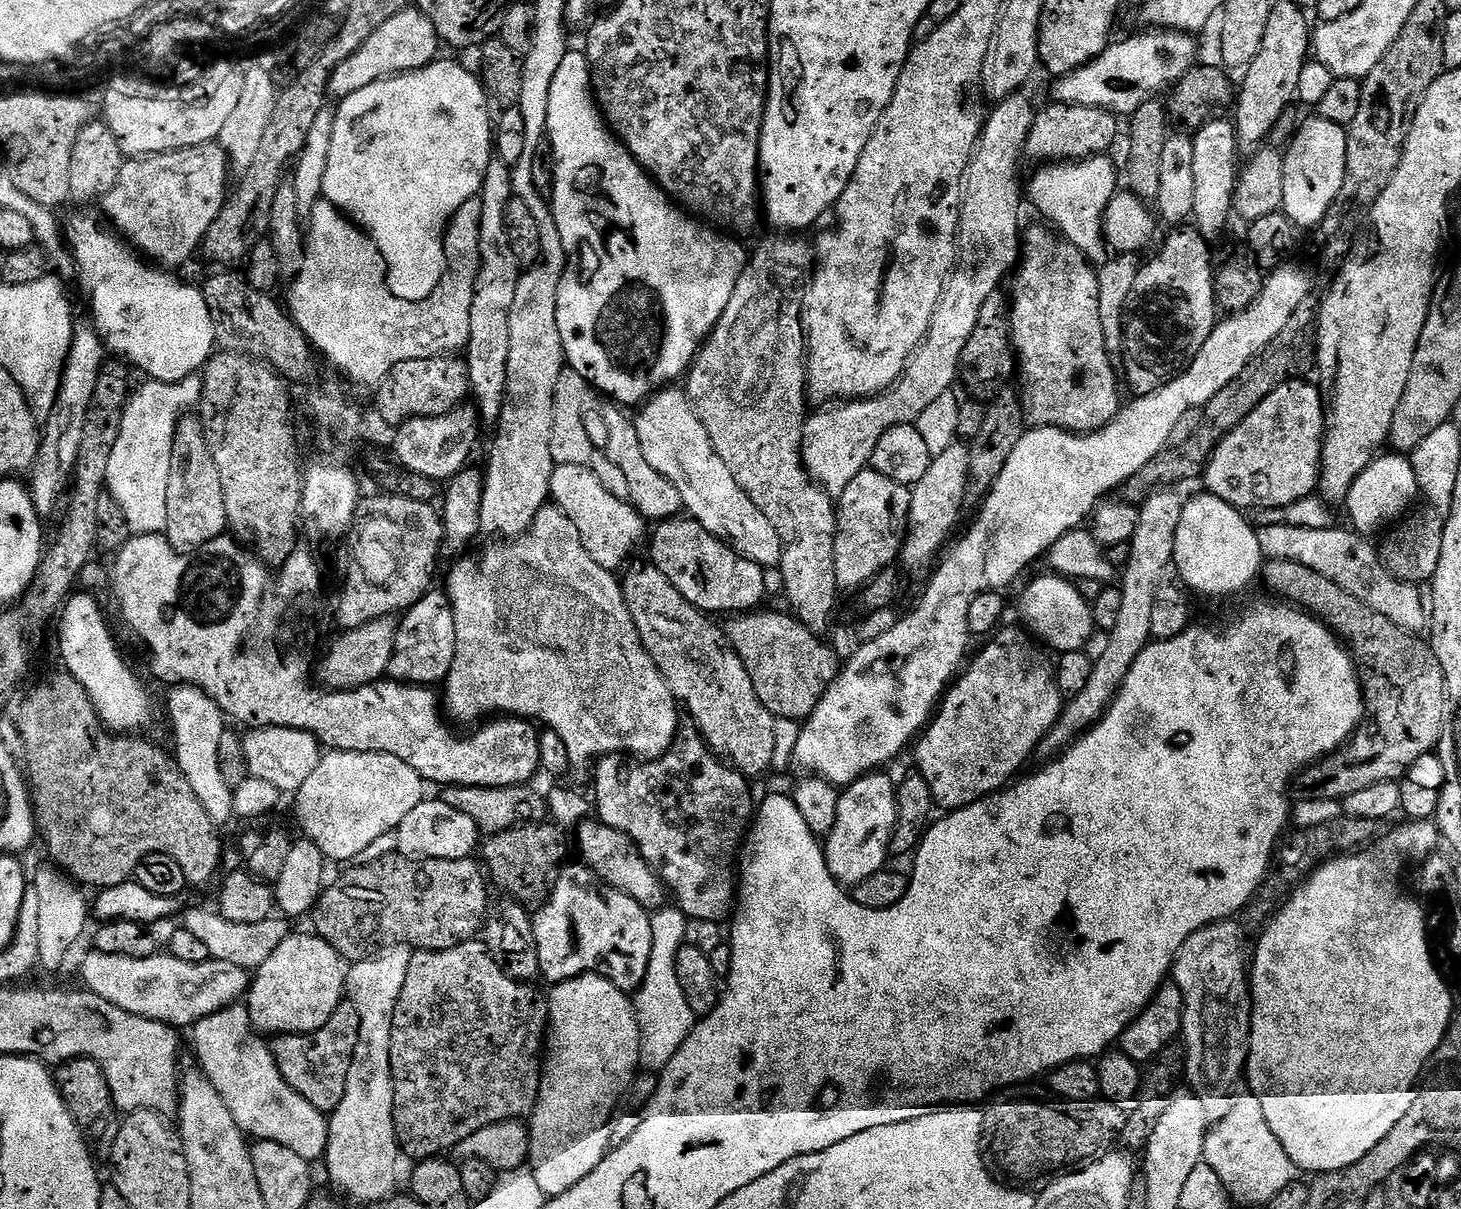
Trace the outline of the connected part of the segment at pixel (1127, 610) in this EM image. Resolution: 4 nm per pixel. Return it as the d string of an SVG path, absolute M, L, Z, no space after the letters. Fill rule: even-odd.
M1157 490L1149 492L1143 504L1138 508L1138 526L1131 538L1131 555L1127 565L1122 569L1118 580L1118 587L1122 594L1122 610L1116 619L1115 628L1111 629L1108 645L1104 653L1094 660L1094 667L1090 674L1090 682L1086 682L1086 690L1079 692L1071 701L1072 720L1080 724L1083 720L1095 722L1104 715L1111 699L1116 694L1128 673L1134 658L1152 640L1150 630L1150 610L1154 610L1154 594L1165 579L1164 567L1173 563L1174 538L1180 515L1185 501L1180 500L1176 490ZM1124 576L1124 577L1123 577ZM1164 576L1164 577L1163 577Z

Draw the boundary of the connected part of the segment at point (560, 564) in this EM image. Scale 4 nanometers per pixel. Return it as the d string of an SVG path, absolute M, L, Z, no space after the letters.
M545 506L541 508L540 512L536 515L536 520L533 521L532 527L522 536L517 536L505 548L500 548L497 552L488 552L480 560L480 569L476 569L474 565L468 560L460 560L448 572L448 585L446 591L448 594L448 604L450 611L454 614L454 634L456 635L456 653L454 654L454 662L450 666L450 674L447 680L443 681L442 689L442 708L449 716L452 715L456 720L476 720L481 718L491 717L493 714L507 714L512 718L527 718L532 722L539 722L541 725L547 726L549 729L554 730L562 738L562 742L566 742L566 750L568 751L569 765L575 764L588 764L591 765L597 758L604 756L614 756L617 754L627 754L633 758L655 758L664 755L664 752L671 747L673 740L678 731L678 723L676 724L676 708L678 712L678 701L673 696L670 686L662 678L662 674L656 669L656 663L650 658L650 654L642 646L638 630L634 626L634 618L630 614L630 610L626 606L626 598L624 597L624 589L621 581L617 579L613 573L607 572L602 566L598 566L598 562L594 562L594 558L590 558L590 554L586 554L586 546L582 546L582 542L578 538L578 530L574 530L574 522L570 522L570 518L566 518L566 514L558 507Z

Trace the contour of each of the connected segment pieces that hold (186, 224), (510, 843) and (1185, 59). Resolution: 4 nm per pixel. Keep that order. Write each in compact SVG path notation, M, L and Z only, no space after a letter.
M216 142L190 146L177 152L134 156L125 159L118 174L118 182L114 190L110 190L110 194L104 196L102 207L105 214L116 223L115 231L133 249L141 248L152 259L149 261L165 269L176 270L179 264L186 263L195 254L196 248L198 252L211 224L218 218L230 192L228 168L230 169L228 155Z
M523 822L517 824L513 828L508 828L504 832L499 832L496 835L489 835L483 841L482 850L484 848L484 860L482 864L490 873L491 879L501 884L506 891L509 892L509 897L524 898L520 896L532 896L535 892L540 892L549 887L550 877L553 875L554 869L557 867L556 860L563 861L564 856L564 836L565 834L555 823L547 822L548 824L534 824L535 822Z
M1175 30L1144 31L1148 32L1141 36L1132 36L1129 40L1117 39L1109 43L1107 50L1098 59L1059 77L1052 88L1053 98L1060 104L1077 104L1080 108L1105 108L1108 111L1105 113L1128 118L1146 101L1157 99L1163 88L1171 89L1198 64L1198 40L1195 35Z

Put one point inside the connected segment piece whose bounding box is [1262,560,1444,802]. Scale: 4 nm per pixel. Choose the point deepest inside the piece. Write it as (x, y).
(1402, 681)

